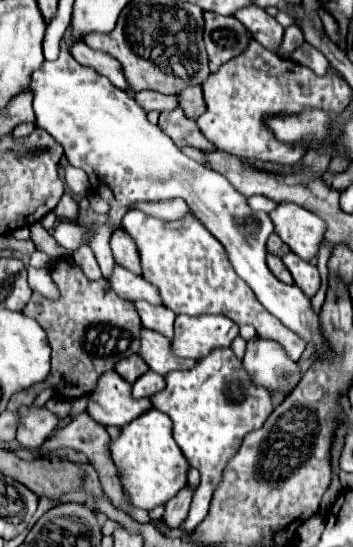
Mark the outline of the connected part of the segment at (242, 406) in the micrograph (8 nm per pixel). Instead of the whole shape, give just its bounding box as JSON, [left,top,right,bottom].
[150,347,272,531]

